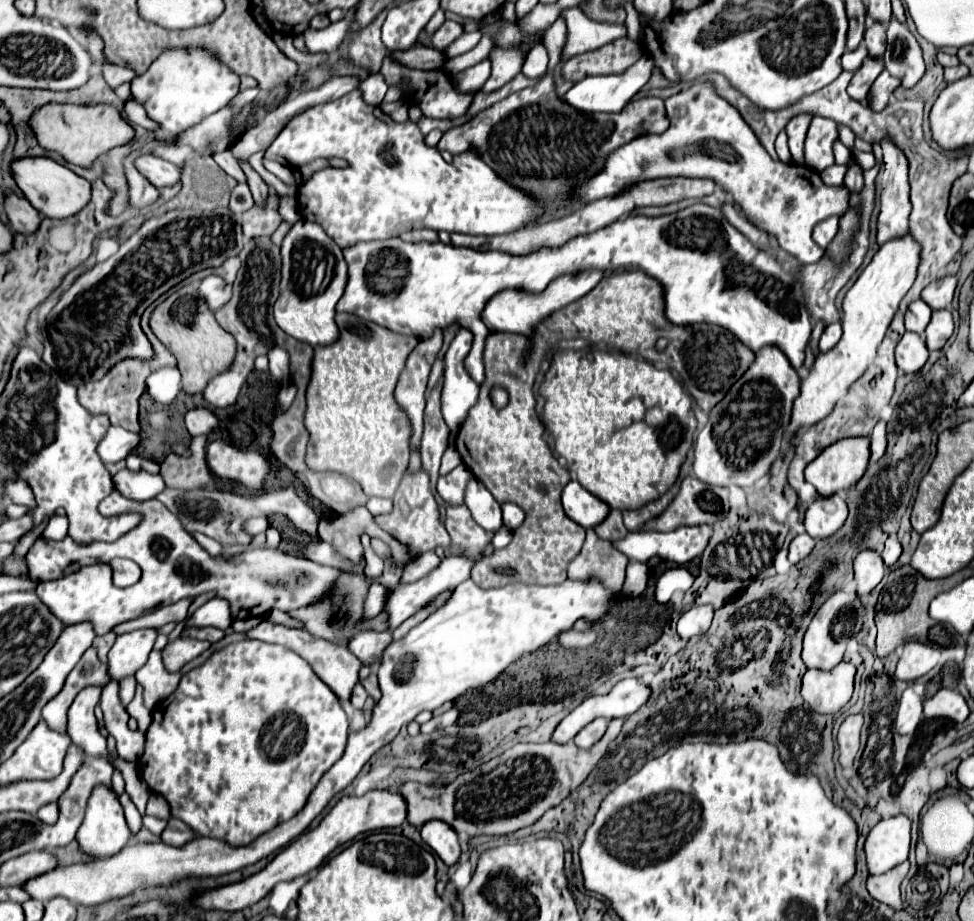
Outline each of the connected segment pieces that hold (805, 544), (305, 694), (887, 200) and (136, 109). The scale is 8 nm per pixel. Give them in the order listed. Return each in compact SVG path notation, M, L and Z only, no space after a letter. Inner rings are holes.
M807 532L795 536L795 538L791 540L791 544L789 544L789 560L791 560L793 564L797 564L799 560L803 560L803 558L813 550L813 546L815 546L815 540L813 540Z
M243 640L243 642L225 646L223 650L211 654L211 658L203 666L193 668L191 672L183 674L177 690L171 696L167 696L161 704L155 706L153 722L145 736L147 736L145 752L141 754L137 766L147 786L169 802L171 816L183 820L187 826L191 826L201 836L217 838L231 846L243 846L243 844L253 842L257 836L269 832L277 824L291 820L307 804L307 798L311 790L317 786L317 782L321 780L321 776L343 756L347 736L349 736L349 720L337 696L333 694L333 690L323 680L319 680L319 676L311 670L311 666L301 656L297 656L295 652L279 644L267 644L261 640Z
M883 142L883 170L881 170L881 208L877 216L877 244L903 238L909 232L909 180L907 162L901 150L891 142Z
M127 100L125 102L125 114L127 114L129 122L133 122L133 124L139 124L139 126L143 126L147 130L155 130L157 128L157 124L147 118L143 106L137 104L137 102L133 102L133 100Z

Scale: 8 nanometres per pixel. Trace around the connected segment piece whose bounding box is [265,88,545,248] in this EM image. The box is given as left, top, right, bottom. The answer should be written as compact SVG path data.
M359 88L333 102L317 104L293 120L305 122L305 126L309 128L309 138L345 138L347 152L325 150L325 142L321 142L321 150L317 150L317 142L309 142L309 138L285 138L285 150L269 146L265 152L269 160L277 160L291 168L313 162L317 158L343 158L343 154L347 156L349 164L347 168L341 170L327 168L315 172L311 180L299 188L301 214L321 224L325 234L329 234L341 248L351 246L353 242L359 240L387 240L399 236L401 232L417 228L431 228L437 232L445 230L449 234L461 232L475 236L495 236L519 230L521 226L537 222L545 214L545 210L541 210L543 204L537 202L537 198L503 180L471 150L457 154L453 162L445 162L437 148L429 148L423 144L423 134L415 122L411 120L403 124L393 122L389 116L381 112L379 106L365 104Z

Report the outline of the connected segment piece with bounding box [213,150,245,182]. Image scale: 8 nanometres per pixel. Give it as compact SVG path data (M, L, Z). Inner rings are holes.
M227 150L227 152L223 152L223 154L213 154L213 160L219 164L221 170L225 170L227 174L231 174L235 180L245 182L245 174L241 174L241 168L237 166L237 160L233 158L231 150Z

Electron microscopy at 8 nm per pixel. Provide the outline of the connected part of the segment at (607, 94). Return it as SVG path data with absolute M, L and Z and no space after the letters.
M643 54L643 58L637 64L633 64L629 70L625 70L623 74L587 76L585 80L573 84L573 88L565 94L565 100L569 106L573 106L575 110L581 110L581 112L619 112L647 84L651 70L653 70L653 60L647 54Z

